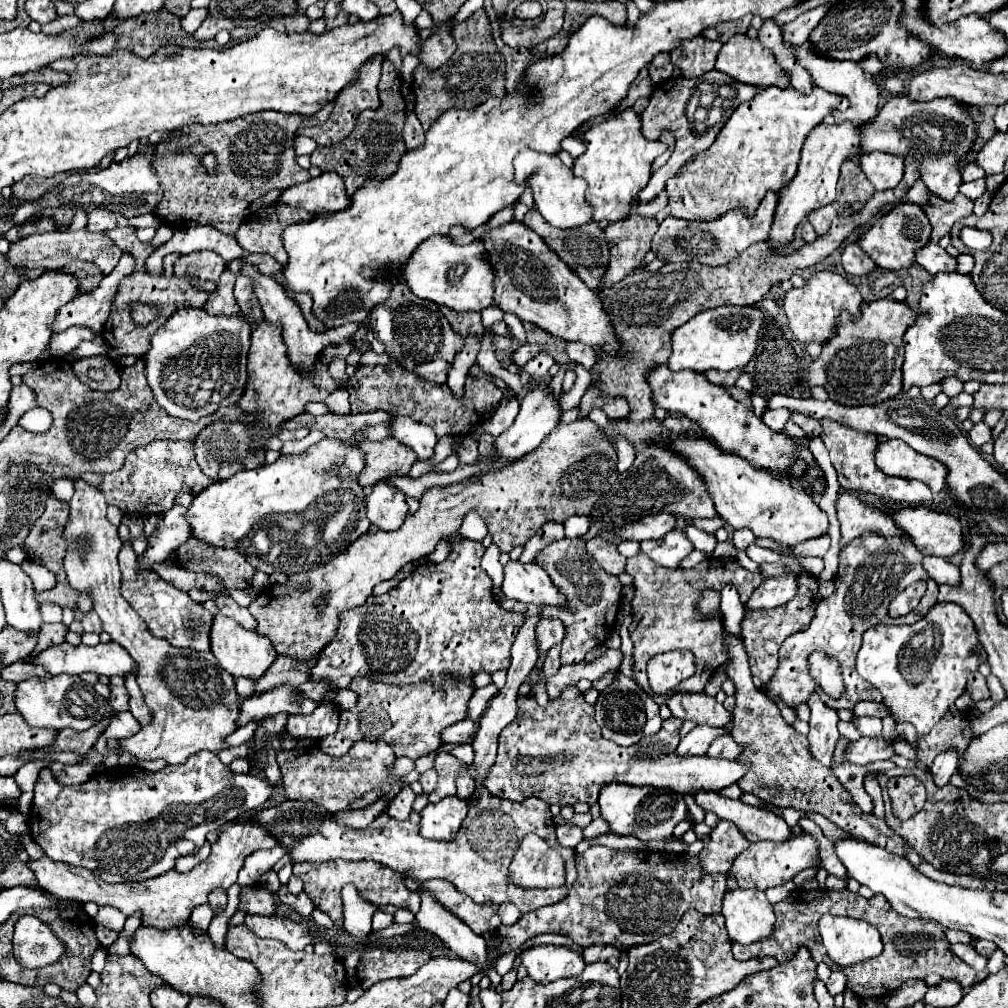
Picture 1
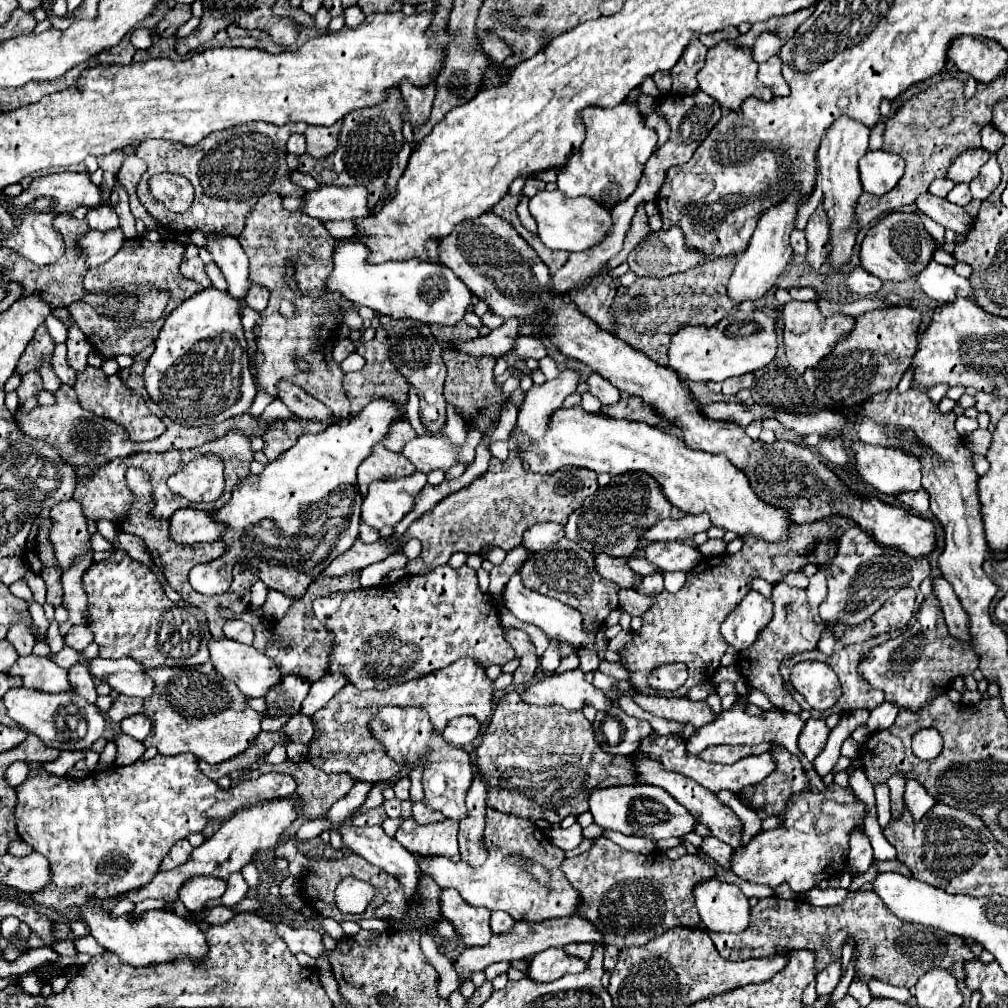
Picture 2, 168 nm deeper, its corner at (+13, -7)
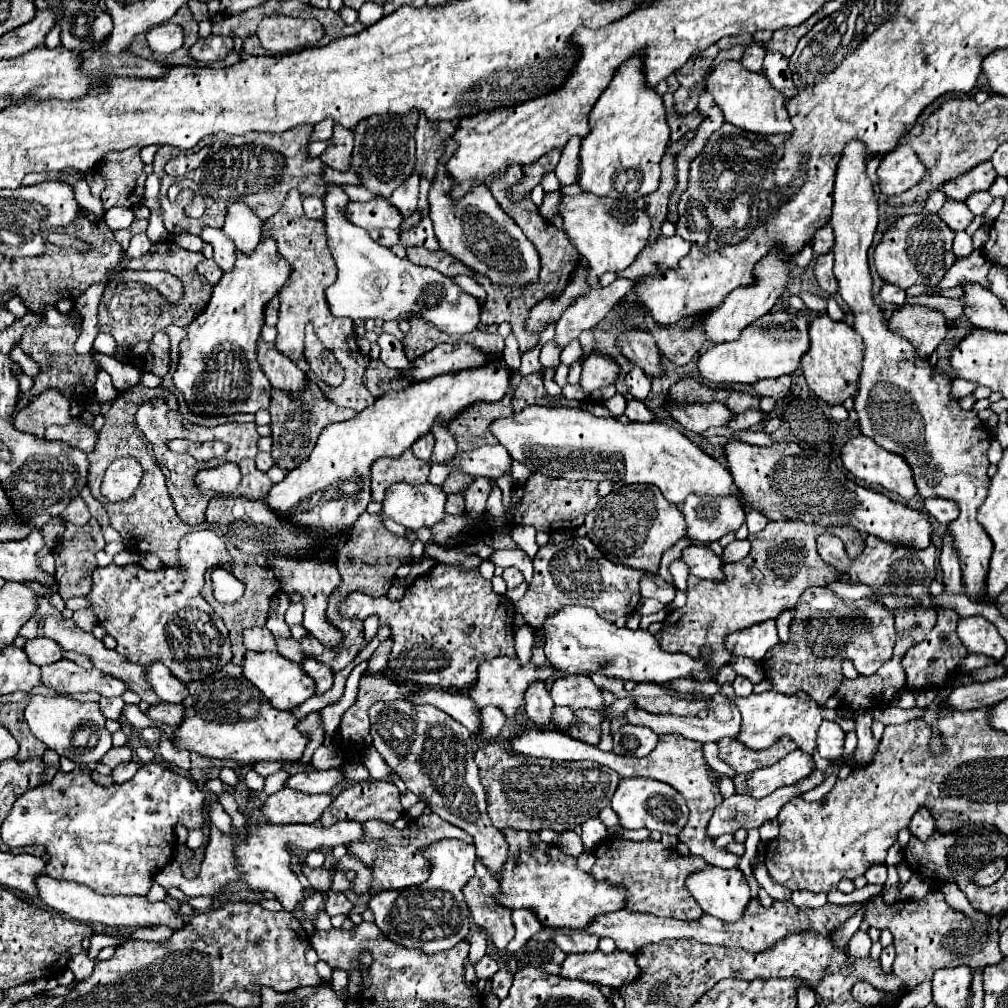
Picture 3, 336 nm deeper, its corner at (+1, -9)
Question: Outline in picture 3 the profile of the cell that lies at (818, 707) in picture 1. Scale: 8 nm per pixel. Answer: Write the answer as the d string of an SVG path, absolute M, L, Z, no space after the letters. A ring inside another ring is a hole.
M824 720L820 724L816 744L818 744L818 752L822 758L826 758L826 760L840 758L842 750L844 750L844 730L836 722Z

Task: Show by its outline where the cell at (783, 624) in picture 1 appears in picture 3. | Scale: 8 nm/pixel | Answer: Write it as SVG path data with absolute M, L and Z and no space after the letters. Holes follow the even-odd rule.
M806 588L804 596L800 596L796 608L794 608L794 618L790 624L790 640L784 644L776 644L772 650L768 650L764 662L766 662L766 678L772 682L772 690L792 696L798 690L808 692L816 702L824 704L834 690L840 686L842 680L842 670L840 664L844 658L850 658L858 670L858 674L870 676L874 674L890 656L892 648L896 642L896 626L894 626L894 616L888 610L882 610L880 606L872 604L872 600L840 600L836 594L832 594L826 588Z

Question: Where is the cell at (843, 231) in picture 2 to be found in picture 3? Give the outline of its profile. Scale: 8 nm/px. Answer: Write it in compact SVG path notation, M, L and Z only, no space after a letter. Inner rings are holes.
M850 140L842 152L842 158L836 168L836 182L834 182L834 208L832 208L832 230L836 236L836 244L832 248L834 252L834 276L838 280L838 294L844 298L844 302L854 312L854 330L864 338L864 362L862 362L862 374L860 374L860 390L854 398L854 410L858 414L858 426L860 432L868 438L872 438L882 448L902 454L912 472L918 490L934 490L934 496L950 498L958 504L960 516L948 524L948 532L954 540L956 554L960 556L962 566L962 584L966 588L966 596L974 602L984 602L984 574L988 572L988 560L992 556L992 540L986 536L984 528L980 528L976 514L978 508L984 504L988 488L990 488L990 476L988 476L988 456L986 450L990 446L990 432L982 424L982 420L974 412L964 412L958 406L958 400L950 398L950 376L942 372L934 372L934 368L928 364L928 360L920 360L916 356L914 346L904 340L902 336L896 336L886 330L886 318L882 316L880 308L872 300L872 278L868 272L868 248L874 238L874 230L878 224L878 200L874 198L874 186L872 180L866 174L866 160L868 150L864 148L862 140Z

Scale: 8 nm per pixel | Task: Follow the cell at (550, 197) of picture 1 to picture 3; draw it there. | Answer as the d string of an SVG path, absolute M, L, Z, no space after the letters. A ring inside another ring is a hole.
M596 194L562 196L558 214L562 216L562 230L568 236L570 244L588 260L592 268L588 283L593 288L598 288L599 277L604 272L626 270L646 246L648 232L650 232L648 216L640 212L634 202L626 202L626 200L622 202L610 196L596 196ZM614 208L618 208L618 218L614 216Z

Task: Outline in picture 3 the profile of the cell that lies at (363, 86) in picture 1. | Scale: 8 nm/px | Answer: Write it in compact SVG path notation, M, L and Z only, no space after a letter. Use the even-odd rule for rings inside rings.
M336 124L333 128L330 142L332 144L324 150L320 160L326 166L334 168L334 170L348 170L350 168L350 156L352 156L354 148L354 134L352 130Z

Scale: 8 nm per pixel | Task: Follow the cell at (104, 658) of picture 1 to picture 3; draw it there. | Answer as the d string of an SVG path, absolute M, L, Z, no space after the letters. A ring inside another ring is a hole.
M148 664L144 666L148 686L164 700L164 702L182 702L188 694L186 684L180 682L164 664Z

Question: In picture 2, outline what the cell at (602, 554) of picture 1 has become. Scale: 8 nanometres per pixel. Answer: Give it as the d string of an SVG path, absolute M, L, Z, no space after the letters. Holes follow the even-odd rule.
M594 554L596 568L604 578L616 582L620 588L634 588L634 576L636 572L628 566L624 558L608 558L608 554Z

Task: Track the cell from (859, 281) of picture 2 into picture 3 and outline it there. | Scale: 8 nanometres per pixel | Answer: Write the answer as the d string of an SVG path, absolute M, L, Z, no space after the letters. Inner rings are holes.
M886 282L886 284L880 288L878 298L880 298L882 302L890 302L890 304L902 306L904 300L906 300L906 294L904 294L904 290L902 290L900 286L894 286L894 284L888 284L888 282Z

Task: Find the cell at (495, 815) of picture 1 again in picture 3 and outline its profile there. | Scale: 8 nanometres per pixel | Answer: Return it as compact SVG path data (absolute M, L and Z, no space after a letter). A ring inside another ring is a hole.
M504 830L504 838L508 840L508 860L500 870L500 892L496 894L500 906L506 906L508 910L528 908L536 912L536 918L542 922L542 926L550 926L550 928L584 928L596 916L624 908L626 896L624 892L620 892L620 888L612 888L608 882L592 880L588 872L582 872L578 868L576 858L566 856L562 850L552 850L554 846L542 842L538 838L538 832Z

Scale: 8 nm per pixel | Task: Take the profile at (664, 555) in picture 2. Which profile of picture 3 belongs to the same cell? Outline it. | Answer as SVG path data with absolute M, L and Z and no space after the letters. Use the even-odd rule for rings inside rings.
M692 544L684 548L680 560L688 566L690 574L698 578L722 580L722 560L704 544Z

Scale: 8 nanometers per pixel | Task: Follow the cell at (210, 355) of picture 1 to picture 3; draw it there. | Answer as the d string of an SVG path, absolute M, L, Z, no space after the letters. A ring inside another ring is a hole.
M270 238L260 240L258 248L252 252L252 256L242 256L236 252L238 260L232 272L226 272L220 282L214 286L214 294L208 302L208 306L188 324L186 338L180 344L180 358L176 372L172 376L172 384L176 392L184 396L184 402L190 412L198 416L232 416L238 412L258 412L258 408L270 406L272 386L264 372L260 370L258 376L258 360L256 360L256 342L260 338L260 328L264 326L264 306L276 292L284 286L288 280L292 268L286 260L282 260L276 252L276 242Z

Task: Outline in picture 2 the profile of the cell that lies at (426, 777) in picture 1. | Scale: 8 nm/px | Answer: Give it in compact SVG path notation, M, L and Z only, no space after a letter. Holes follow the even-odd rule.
M404 776L394 784L394 792L398 800L408 800L410 798L410 778Z

